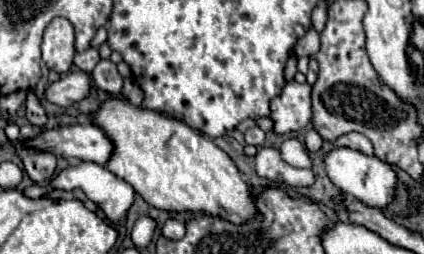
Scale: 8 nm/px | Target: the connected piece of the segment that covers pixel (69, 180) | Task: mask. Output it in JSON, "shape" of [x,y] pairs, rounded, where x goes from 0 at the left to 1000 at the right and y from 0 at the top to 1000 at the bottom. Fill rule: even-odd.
{"shape":[[[191,638],[191,646],[182,646],[182,654],[167,654],[167,661],[149,669],[149,677],[120,717],[120,732],[78,724],[78,732],[64,732],[64,740],[54,748],[54,764],[59,764],[64,780],[97,780],[111,748],[125,748],[125,740],[144,740],[144,748],[186,740],[186,748],[196,748],[196,756],[205,764],[205,780],[210,780],[215,795],[224,795],[224,803],[248,835],[248,858],[252,858],[262,882],[271,882],[271,890],[276,890],[285,866],[295,866],[295,850],[300,850],[300,835],[304,835],[304,819],[309,819],[309,803],[314,803],[314,787],[318,787],[318,756],[314,756],[314,740],[309,740],[295,709],[285,709],[281,693],[271,693],[267,677],[257,677],[248,654],[224,646],[224,638]]]}

